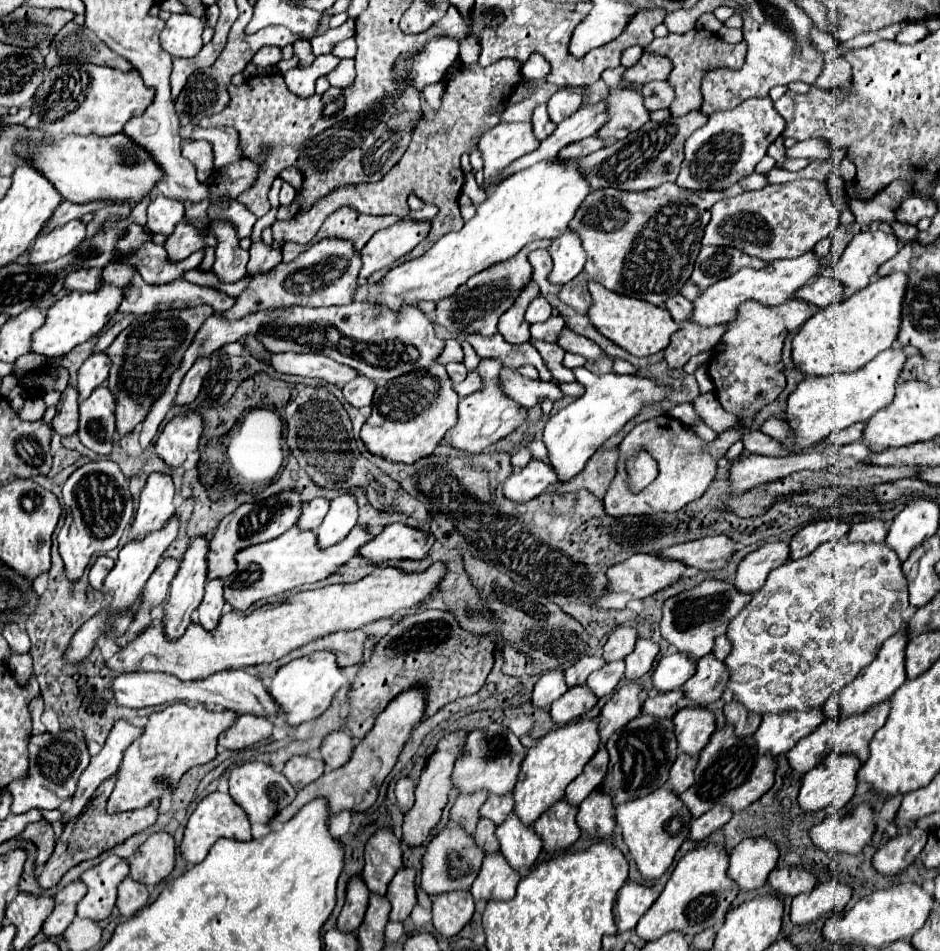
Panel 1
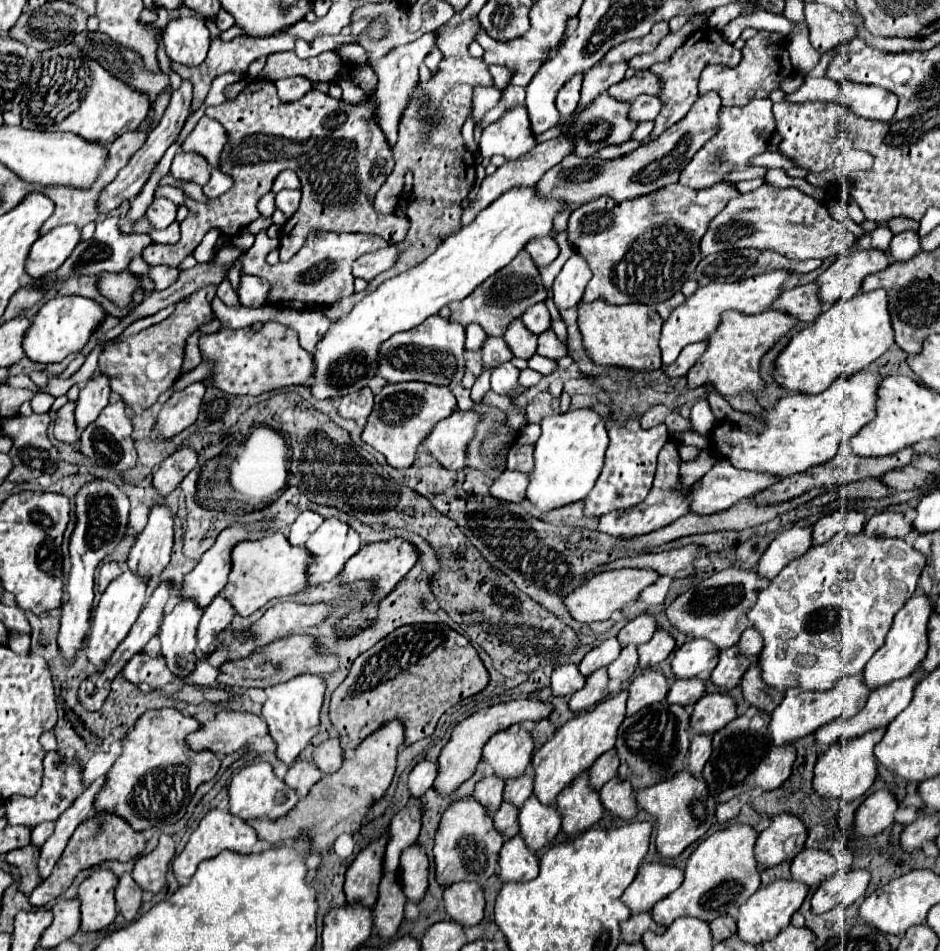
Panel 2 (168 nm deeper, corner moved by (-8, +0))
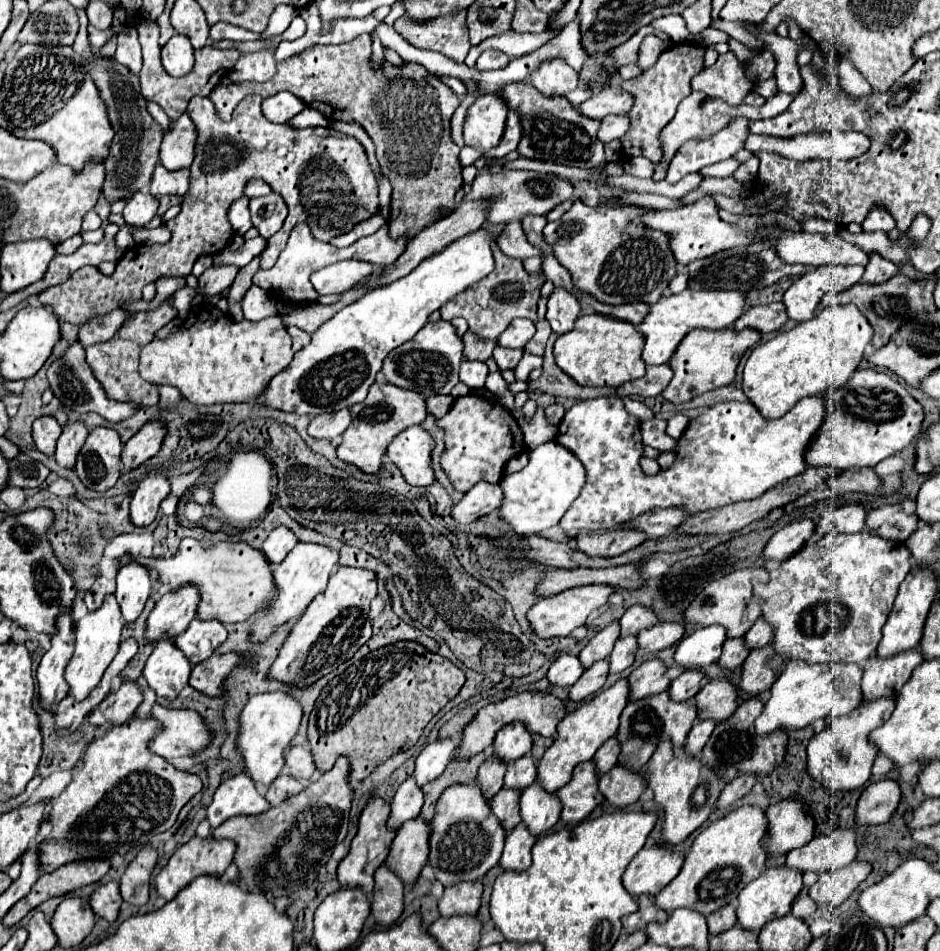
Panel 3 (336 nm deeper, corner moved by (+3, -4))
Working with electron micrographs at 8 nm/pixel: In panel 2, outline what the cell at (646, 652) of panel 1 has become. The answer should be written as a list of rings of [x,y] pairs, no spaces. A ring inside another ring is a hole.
[[[658,628],[650,642],[638,646],[640,668],[654,668],[658,662],[662,662],[664,658],[670,656],[674,646],[676,646],[676,640],[666,630]]]

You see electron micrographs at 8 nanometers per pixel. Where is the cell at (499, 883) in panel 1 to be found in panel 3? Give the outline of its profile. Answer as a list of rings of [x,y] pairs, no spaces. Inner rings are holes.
[[[519,824],[505,836],[505,848],[501,854],[501,868],[513,872],[525,872],[531,866],[531,848],[535,844],[535,836],[529,834],[525,824]]]

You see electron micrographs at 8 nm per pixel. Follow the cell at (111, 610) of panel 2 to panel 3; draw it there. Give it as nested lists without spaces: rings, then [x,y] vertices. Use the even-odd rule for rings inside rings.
[[[109,594],[103,600],[103,606],[99,610],[89,612],[87,616],[83,616],[77,622],[77,626],[75,626],[75,652],[73,652],[71,662],[65,668],[65,680],[69,682],[71,694],[75,696],[75,700],[87,698],[89,692],[99,684],[105,668],[111,664],[111,660],[115,658],[115,654],[119,650],[123,626],[125,626],[123,614],[121,614],[119,604],[113,594]]]

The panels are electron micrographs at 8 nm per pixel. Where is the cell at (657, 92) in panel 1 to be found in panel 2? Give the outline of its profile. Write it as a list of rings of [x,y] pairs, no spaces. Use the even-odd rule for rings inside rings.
[[[638,96],[632,104],[630,104],[630,112],[628,112],[628,120],[630,122],[646,122],[646,120],[654,120],[658,116],[658,110],[662,110],[658,96]]]

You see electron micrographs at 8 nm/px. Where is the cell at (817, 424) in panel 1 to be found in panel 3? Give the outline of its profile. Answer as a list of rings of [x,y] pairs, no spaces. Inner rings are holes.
[[[619,396],[609,398],[593,398],[577,402],[571,410],[565,412],[559,428],[557,428],[557,442],[569,448],[587,468],[587,482],[579,494],[579,498],[571,504],[571,508],[561,518],[559,526],[567,530],[611,530],[619,528],[627,520],[633,520],[641,516],[643,512],[649,512],[653,508],[669,508],[669,506],[685,506],[691,514],[719,508],[725,504],[733,504],[739,500],[751,500],[773,486],[777,486],[783,480],[789,480],[797,474],[803,474],[807,468],[807,462],[803,462],[803,454],[807,452],[807,446],[811,444],[811,438],[815,438],[815,430],[823,424],[823,410],[825,396],[807,396],[797,402],[793,410],[789,410],[785,416],[769,420],[751,406],[751,402],[723,402],[711,406],[705,414],[699,418],[693,418],[683,432],[683,436],[677,442],[677,462],[655,476],[645,476],[639,460],[643,458],[643,440],[641,440],[641,424],[637,418],[633,418]]]

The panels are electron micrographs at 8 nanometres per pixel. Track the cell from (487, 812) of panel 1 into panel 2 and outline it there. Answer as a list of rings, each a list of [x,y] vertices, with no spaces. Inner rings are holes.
[[[526,772],[518,778],[506,780],[506,788],[504,788],[504,800],[514,802],[518,808],[524,804],[524,800],[532,794],[534,790],[534,774]]]

